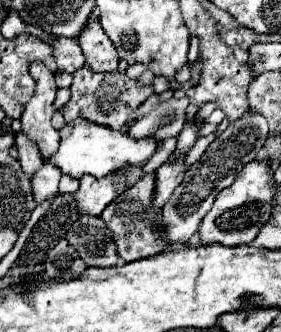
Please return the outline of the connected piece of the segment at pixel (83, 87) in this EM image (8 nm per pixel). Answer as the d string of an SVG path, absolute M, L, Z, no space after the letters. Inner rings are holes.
M88 64L78 68L72 74L72 78L74 78L72 86L70 86L72 98L62 110L66 122L76 120L76 118L86 118L94 124L102 124L112 130L120 130L124 126L124 122L128 120L130 112L134 108L138 108L140 104L144 104L146 98L154 94L152 84L140 84L138 78L128 78L124 72L110 72L110 74L94 72Z

